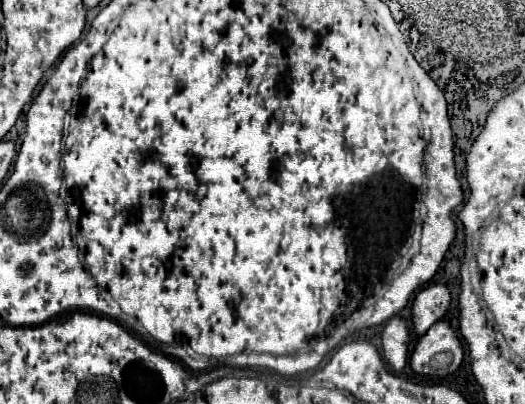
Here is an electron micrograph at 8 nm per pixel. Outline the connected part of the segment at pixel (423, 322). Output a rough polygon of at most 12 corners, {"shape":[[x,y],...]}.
{"shape":[[431,284],[415,296],[413,326],[425,334],[445,316],[451,292]]}

